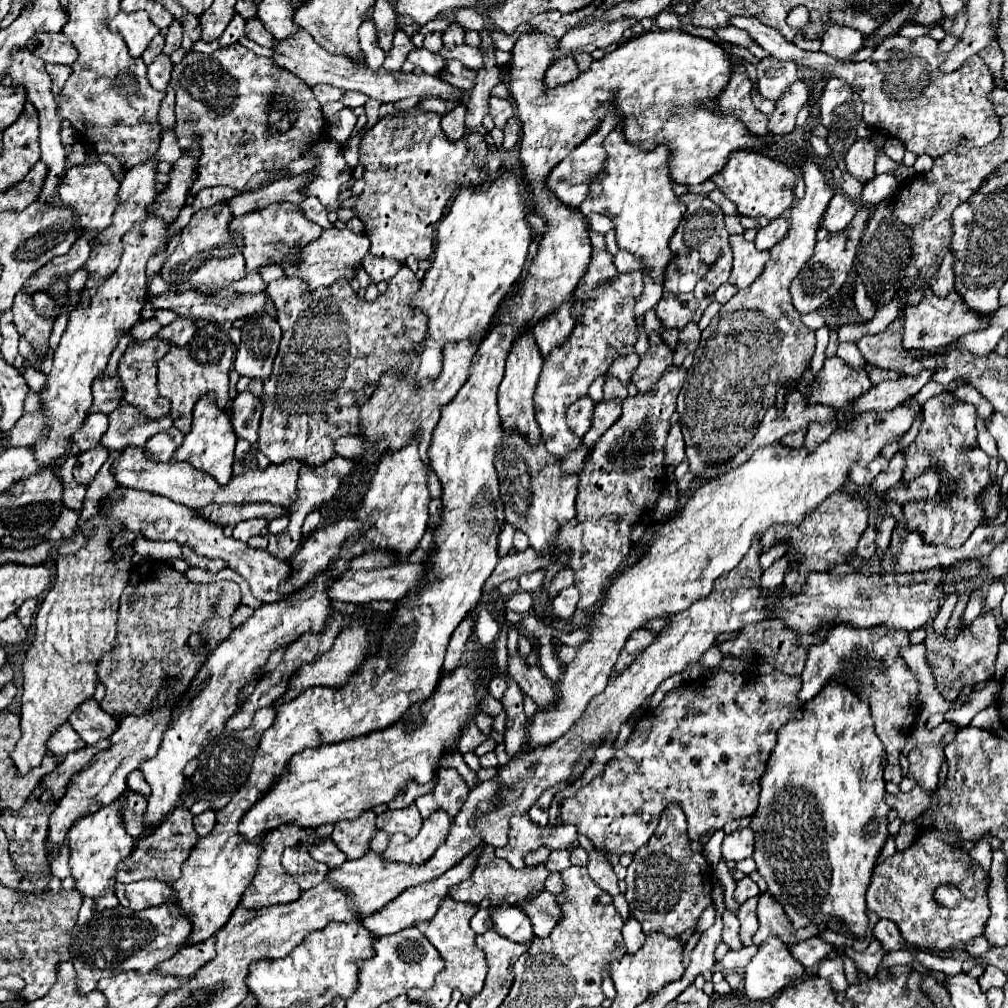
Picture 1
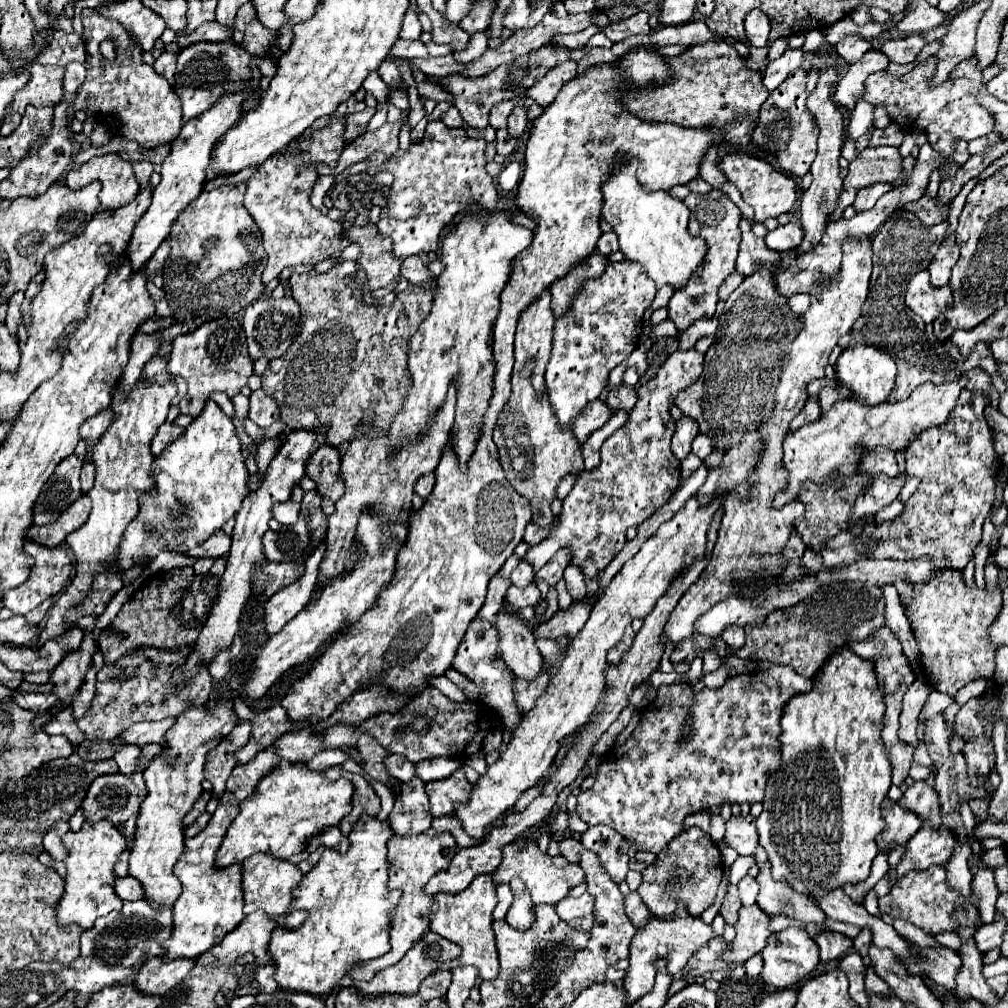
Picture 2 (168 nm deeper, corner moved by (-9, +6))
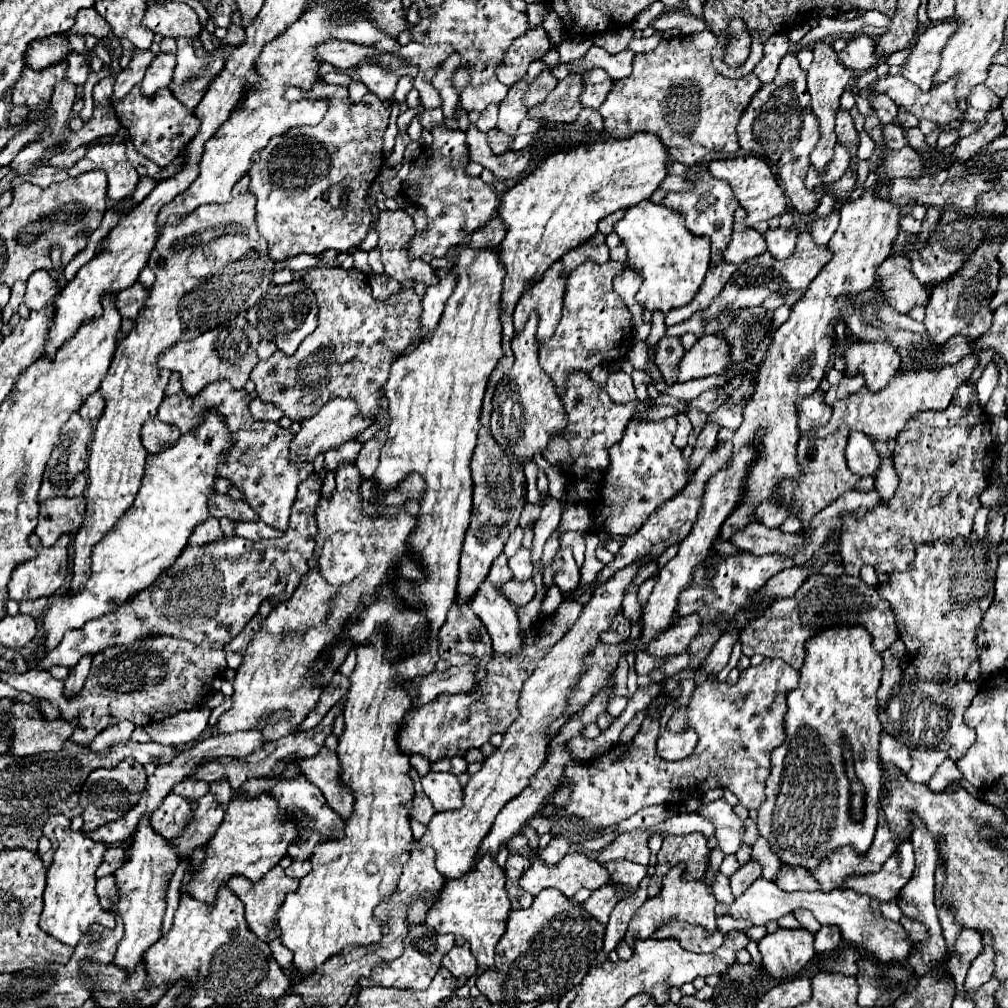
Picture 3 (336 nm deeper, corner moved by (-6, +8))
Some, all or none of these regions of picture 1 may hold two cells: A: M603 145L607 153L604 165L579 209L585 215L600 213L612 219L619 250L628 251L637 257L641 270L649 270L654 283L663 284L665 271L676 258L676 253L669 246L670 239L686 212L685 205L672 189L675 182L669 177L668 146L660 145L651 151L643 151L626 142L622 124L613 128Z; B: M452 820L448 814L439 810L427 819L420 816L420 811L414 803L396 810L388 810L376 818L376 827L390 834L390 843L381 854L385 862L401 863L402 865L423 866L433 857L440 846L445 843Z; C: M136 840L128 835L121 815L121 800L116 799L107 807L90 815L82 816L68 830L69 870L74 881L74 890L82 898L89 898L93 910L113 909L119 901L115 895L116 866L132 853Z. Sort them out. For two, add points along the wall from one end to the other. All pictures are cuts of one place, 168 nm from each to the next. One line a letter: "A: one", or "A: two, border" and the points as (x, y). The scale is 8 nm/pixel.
A: one
B: two, border (423, 819), (415, 836), (410, 838), (400, 832), (396, 832), (391, 836)
C: one

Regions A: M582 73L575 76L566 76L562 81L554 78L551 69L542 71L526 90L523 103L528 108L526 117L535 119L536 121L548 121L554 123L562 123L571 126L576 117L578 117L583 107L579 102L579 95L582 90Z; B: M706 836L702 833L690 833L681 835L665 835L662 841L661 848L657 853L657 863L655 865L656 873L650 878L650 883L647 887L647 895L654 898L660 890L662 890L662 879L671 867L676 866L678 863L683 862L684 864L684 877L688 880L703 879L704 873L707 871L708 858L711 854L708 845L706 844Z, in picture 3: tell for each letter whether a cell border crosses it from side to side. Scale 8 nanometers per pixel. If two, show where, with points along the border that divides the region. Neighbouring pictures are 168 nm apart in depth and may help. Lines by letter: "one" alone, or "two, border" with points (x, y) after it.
A: two, border (559, 81), (543, 101), (536, 106), (528, 108)
B: one

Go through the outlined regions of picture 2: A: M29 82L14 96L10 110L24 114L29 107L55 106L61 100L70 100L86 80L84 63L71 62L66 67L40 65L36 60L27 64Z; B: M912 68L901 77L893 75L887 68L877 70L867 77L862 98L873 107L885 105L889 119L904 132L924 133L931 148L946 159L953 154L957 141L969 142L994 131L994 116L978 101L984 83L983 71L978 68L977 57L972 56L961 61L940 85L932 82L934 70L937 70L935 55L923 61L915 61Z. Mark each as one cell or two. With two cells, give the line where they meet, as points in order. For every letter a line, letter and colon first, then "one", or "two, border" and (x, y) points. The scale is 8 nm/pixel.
A: two, border (64, 67), (61, 82), (64, 99)
B: one

